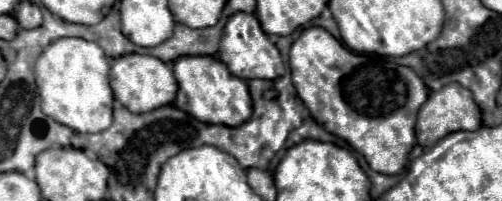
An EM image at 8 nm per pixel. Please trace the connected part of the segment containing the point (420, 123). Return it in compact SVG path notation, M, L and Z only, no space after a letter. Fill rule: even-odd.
M451 83L429 95L427 103L419 109L415 133L421 147L433 147L439 139L443 139L453 131L475 131L479 127L481 127L481 111L473 101L471 91L461 87L459 83Z

